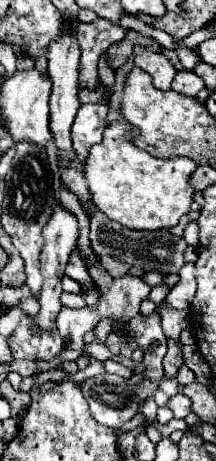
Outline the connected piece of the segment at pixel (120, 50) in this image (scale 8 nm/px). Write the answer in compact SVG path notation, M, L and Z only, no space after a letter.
M127 31L127 35L119 41L119 43L113 43L107 51L107 63L111 69L117 69L119 65L127 63L127 59L131 57L133 53L133 45L141 45L141 47L147 47L151 51L161 51L161 45L151 39L151 37L143 37L135 31Z

